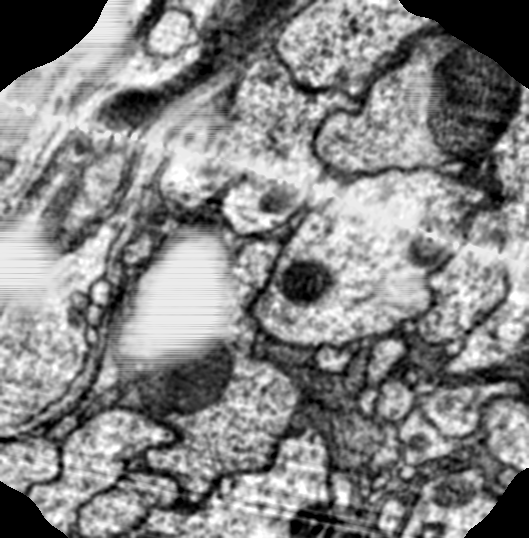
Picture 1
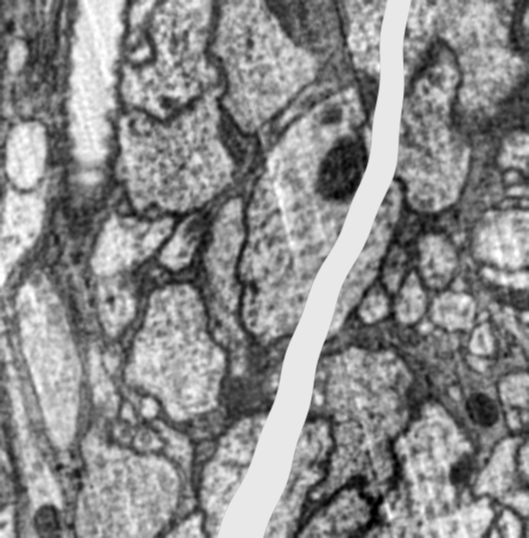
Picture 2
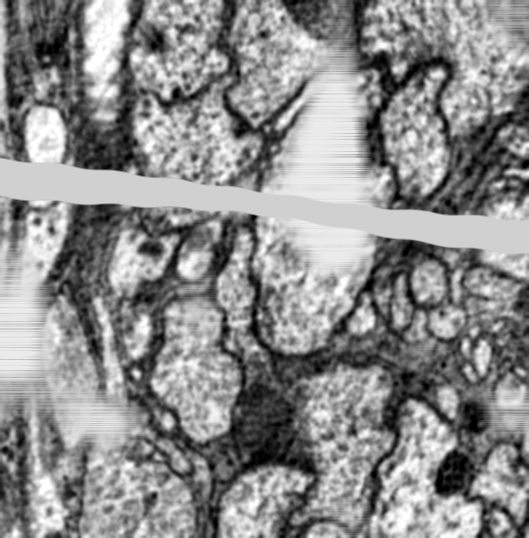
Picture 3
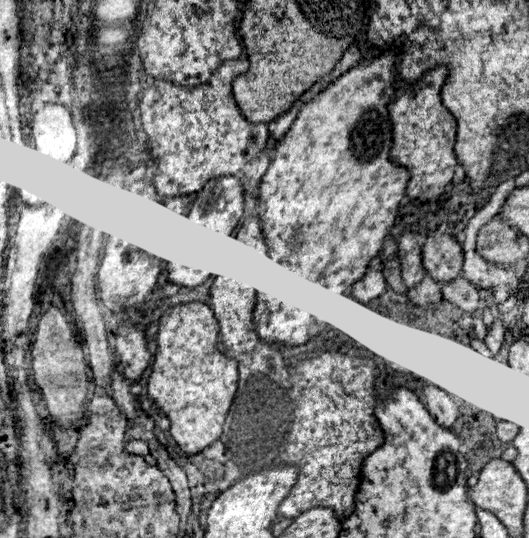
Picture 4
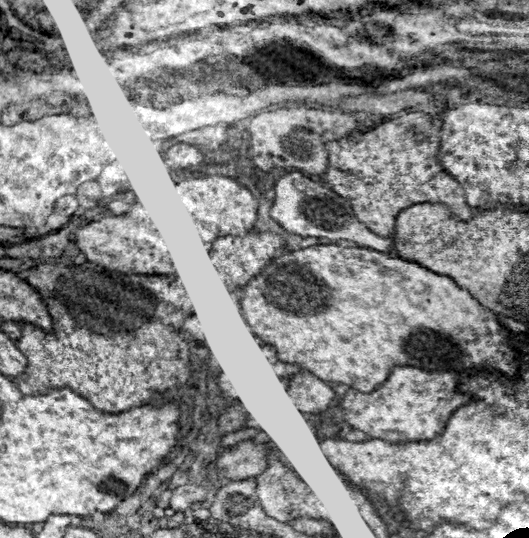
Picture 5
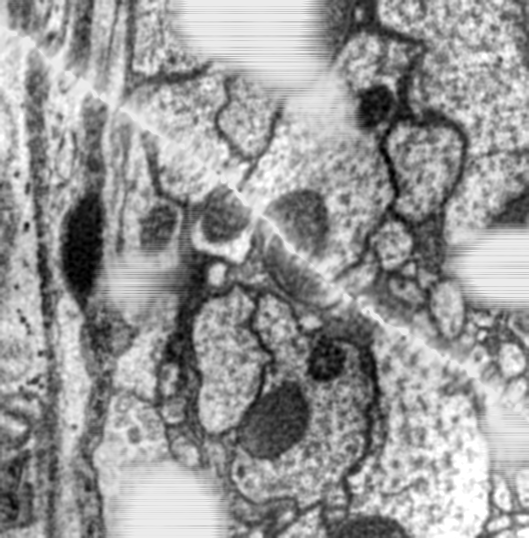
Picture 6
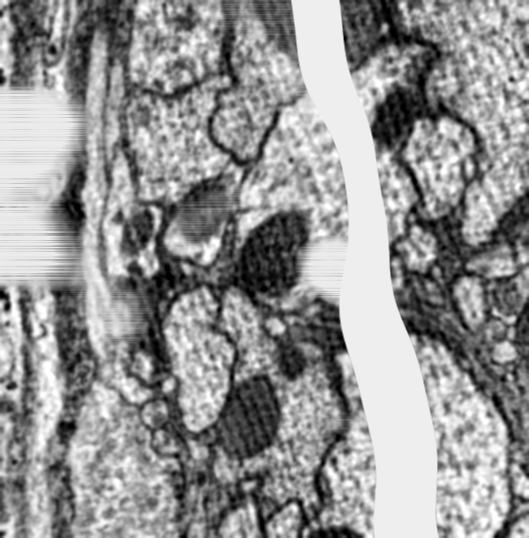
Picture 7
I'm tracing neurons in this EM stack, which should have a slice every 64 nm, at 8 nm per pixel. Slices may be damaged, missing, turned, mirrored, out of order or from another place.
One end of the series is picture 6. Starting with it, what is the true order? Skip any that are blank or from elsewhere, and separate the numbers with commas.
6, 7, 5, 1, 4, 3, 2

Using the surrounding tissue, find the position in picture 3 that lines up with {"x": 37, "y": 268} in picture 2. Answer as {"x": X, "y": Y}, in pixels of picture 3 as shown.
{"x": 57, "y": 291}

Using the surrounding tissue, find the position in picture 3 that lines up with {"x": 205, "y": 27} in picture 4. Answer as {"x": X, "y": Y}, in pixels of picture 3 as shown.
{"x": 196, "y": 40}

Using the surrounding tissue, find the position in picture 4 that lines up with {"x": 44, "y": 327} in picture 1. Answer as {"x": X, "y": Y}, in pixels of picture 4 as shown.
{"x": 118, "y": 483}

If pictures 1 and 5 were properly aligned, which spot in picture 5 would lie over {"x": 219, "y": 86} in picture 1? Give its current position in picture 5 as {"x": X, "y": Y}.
{"x": 371, "y": 106}

